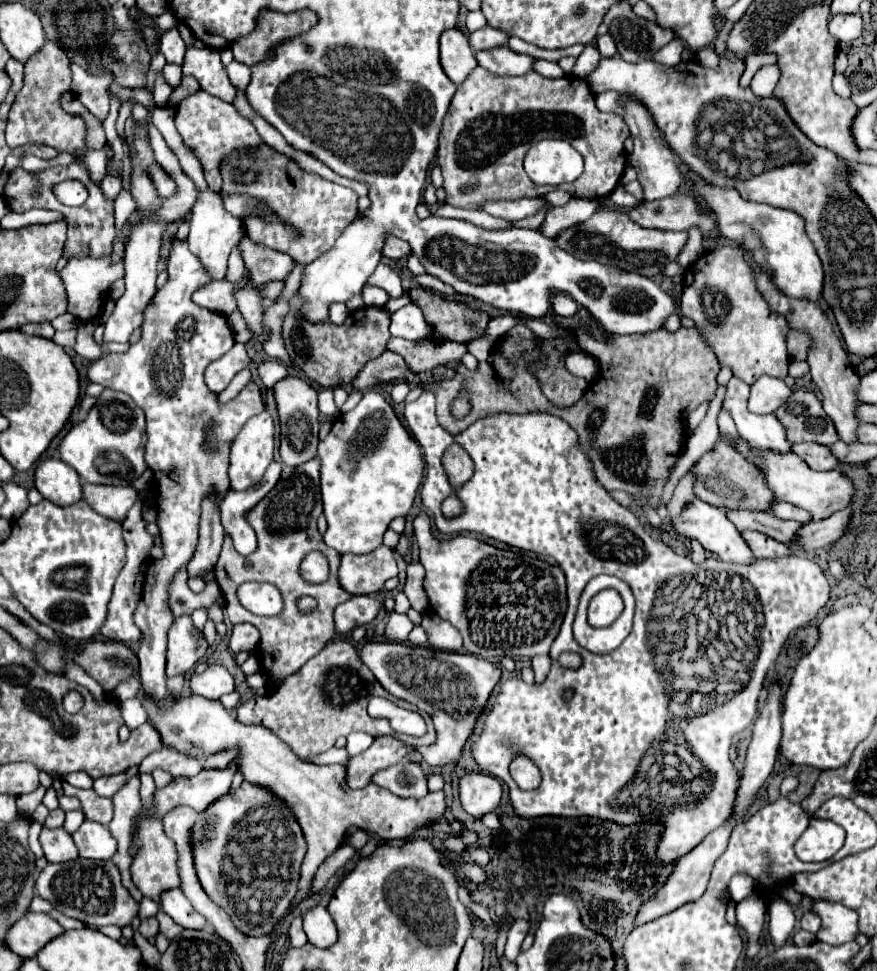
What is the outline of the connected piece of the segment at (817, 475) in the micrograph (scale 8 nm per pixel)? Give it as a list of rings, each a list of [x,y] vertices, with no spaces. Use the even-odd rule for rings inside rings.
[[[726,409],[720,411],[718,415],[718,427],[720,427],[720,433],[728,433],[732,435],[734,439],[734,445],[736,445],[736,451],[740,451],[746,459],[750,459],[752,463],[756,463],[764,475],[766,475],[766,481],[770,485],[770,489],[774,491],[774,495],[778,499],[788,499],[795,504],[804,504],[804,509],[812,513],[812,521],[820,521],[824,517],[830,517],[834,511],[840,511],[844,507],[848,507],[848,503],[852,501],[852,495],[854,495],[854,483],[852,479],[842,473],[842,471],[814,471],[810,469],[800,457],[796,457],[794,453],[792,455],[780,455],[780,453],[768,453],[764,461],[756,459],[750,449],[746,447],[746,443],[738,437],[736,433],[736,427],[734,427],[734,421],[732,417],[726,413]]]

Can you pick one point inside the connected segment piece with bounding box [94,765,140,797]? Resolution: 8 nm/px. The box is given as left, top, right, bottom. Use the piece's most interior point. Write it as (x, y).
(105, 786)

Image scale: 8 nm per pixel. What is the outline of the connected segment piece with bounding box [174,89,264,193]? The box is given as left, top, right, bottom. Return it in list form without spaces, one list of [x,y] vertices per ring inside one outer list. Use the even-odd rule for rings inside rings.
[[[198,91],[190,97],[186,97],[178,109],[176,109],[176,115],[174,115],[174,123],[176,123],[176,129],[182,137],[182,141],[194,151],[194,155],[198,157],[200,165],[202,165],[202,171],[204,171],[204,179],[208,183],[208,187],[216,193],[220,193],[222,189],[222,177],[220,177],[220,163],[232,155],[234,151],[250,151],[250,149],[258,149],[264,141],[262,137],[258,135],[256,127],[246,119],[242,117],[234,105],[222,101],[222,99],[216,99],[212,95],[208,95],[206,91]]]

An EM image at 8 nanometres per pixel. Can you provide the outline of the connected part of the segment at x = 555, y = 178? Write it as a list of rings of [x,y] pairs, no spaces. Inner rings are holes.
[[[562,139],[538,141],[524,157],[524,171],[538,185],[572,183],[580,177],[582,167],[582,155]]]

